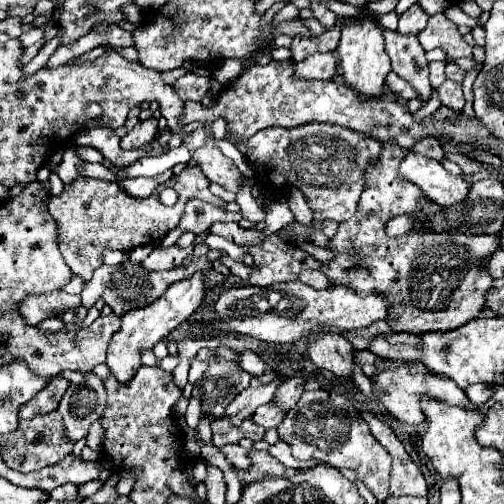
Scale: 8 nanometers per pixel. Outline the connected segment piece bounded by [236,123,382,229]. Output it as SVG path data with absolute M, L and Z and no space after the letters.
M308 123L294 129L264 129L236 143L236 149L254 167L258 183L268 187L266 193L270 197L286 197L290 187L298 187L314 211L312 227L320 229L320 219L342 223L354 215L364 187L364 169L376 163L382 143L338 125Z

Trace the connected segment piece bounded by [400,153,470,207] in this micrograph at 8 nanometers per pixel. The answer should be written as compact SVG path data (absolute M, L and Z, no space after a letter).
M410 153L400 165L400 173L418 185L422 193L442 207L452 207L468 197L470 183L464 177L450 175L438 161Z

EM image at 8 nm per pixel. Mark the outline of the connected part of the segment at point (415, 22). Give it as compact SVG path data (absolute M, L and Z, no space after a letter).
M416 3L406 13L400 15L400 23L398 23L396 31L400 35L418 35L426 27L426 21L428 21L428 15Z

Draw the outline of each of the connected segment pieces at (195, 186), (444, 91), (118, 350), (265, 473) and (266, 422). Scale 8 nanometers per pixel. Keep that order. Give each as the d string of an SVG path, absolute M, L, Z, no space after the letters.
M186 167L180 175L174 175L172 179L168 179L168 183L164 183L164 187L174 187L174 191L178 193L176 205L164 207L158 201L158 195L164 187L156 187L156 191L148 199L132 199L130 195L124 197L124 191L120 191L118 181L80 177L80 179L76 179L76 183L64 185L64 191L58 197L52 197L48 201L48 213L56 221L56 227L60 233L60 241L58 241L60 251L62 251L68 267L76 275L80 275L84 281L88 281L92 277L94 269L102 265L100 255L106 249L132 251L140 245L154 245L168 231L176 229L184 215L184 205L190 199L200 199L200 201L206 201L210 205L224 209L226 203L222 199L214 197L210 193L208 185L210 185L210 181L200 171L200 167Z
M444 81L440 87L438 87L438 97L442 101L442 105L446 107L452 107L456 111L462 111L464 107L464 97L462 97L462 85L460 83L454 83L454 81Z
M194 273L192 279L184 279L184 281L170 285L166 289L166 293L152 305L148 305L144 309L132 309L120 317L122 319L120 331L116 331L116 335L112 335L112 341L108 345L108 357L106 357L110 373L120 383L128 383L132 379L132 375L138 371L138 367L142 365L140 363L142 349L152 349L154 343L164 339L174 327L184 323L198 309L198 305L202 303L202 299L206 295L206 287L204 287L202 279L204 279L202 273Z
M252 449L248 453L248 457L250 457L250 467L246 471L238 471L238 479L240 479L242 489L260 481L260 479L266 479L266 477L292 477L292 475L296 475L296 471L302 471L302 469L284 467L268 451Z
M260 405L256 409L256 413L252 415L252 421L256 421L256 425L262 425L264 429L272 429L278 427L280 421L284 419L284 413L274 405Z

